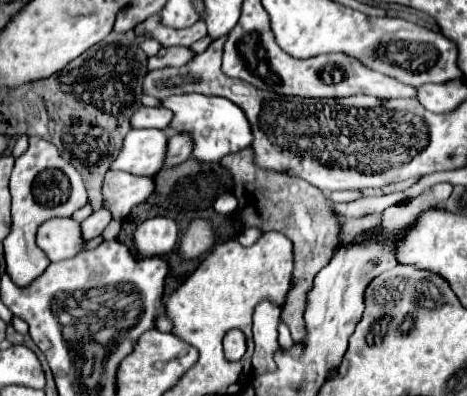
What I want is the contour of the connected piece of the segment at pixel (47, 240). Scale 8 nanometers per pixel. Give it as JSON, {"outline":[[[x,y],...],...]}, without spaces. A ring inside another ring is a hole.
{"outline":[[[50,219],[38,227],[38,247],[50,261],[64,261],[80,253],[84,239],[80,235],[80,223],[66,219]]]}

